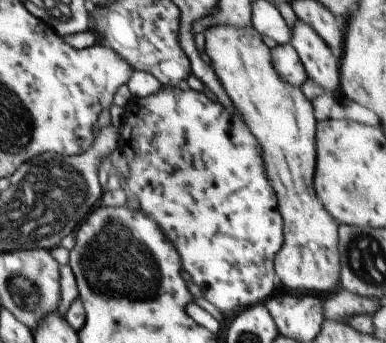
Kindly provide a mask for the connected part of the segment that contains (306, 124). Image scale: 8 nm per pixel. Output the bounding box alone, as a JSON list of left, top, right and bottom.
[204,24,340,295]

